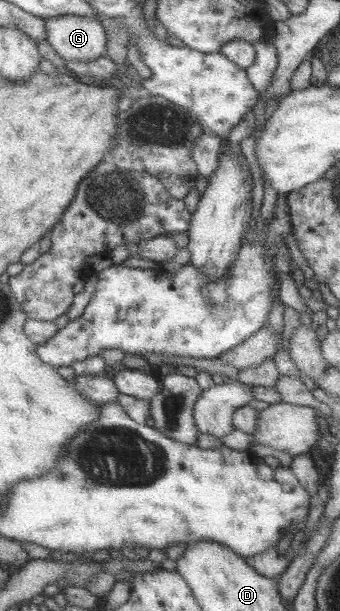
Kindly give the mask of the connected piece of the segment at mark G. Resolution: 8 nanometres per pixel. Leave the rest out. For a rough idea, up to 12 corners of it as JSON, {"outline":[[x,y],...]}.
{"outline":[[101,20],[45,21],[47,41],[64,61],[106,55]]}

